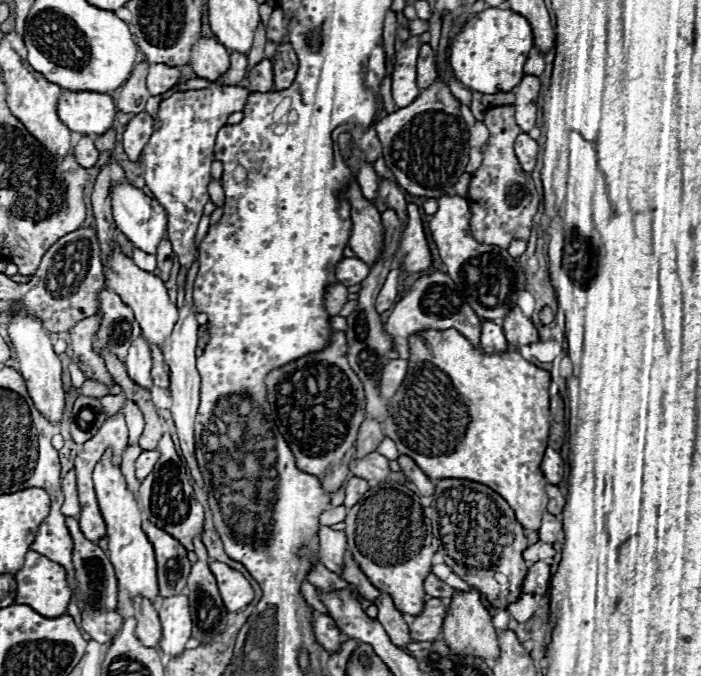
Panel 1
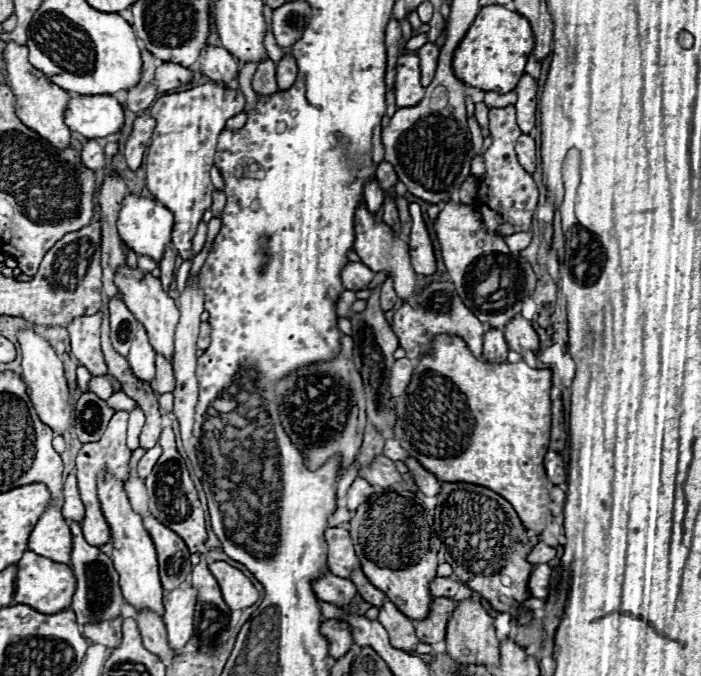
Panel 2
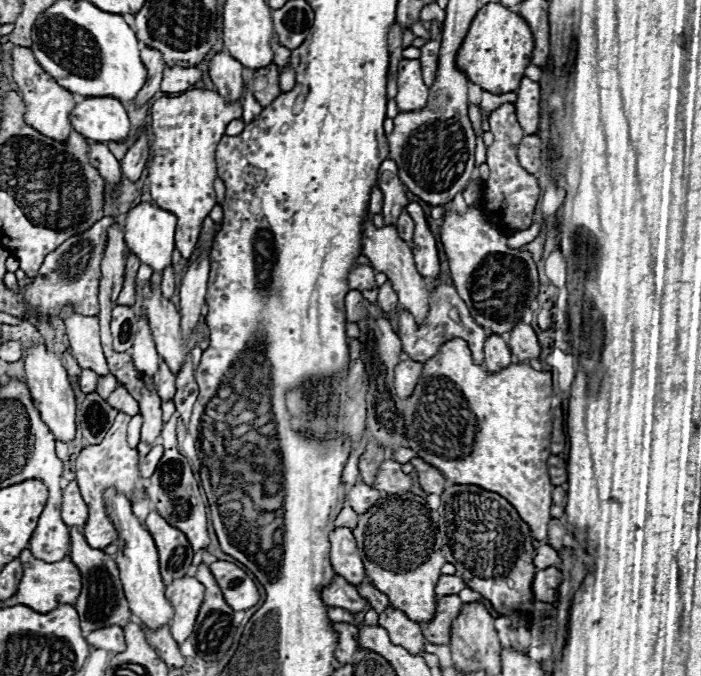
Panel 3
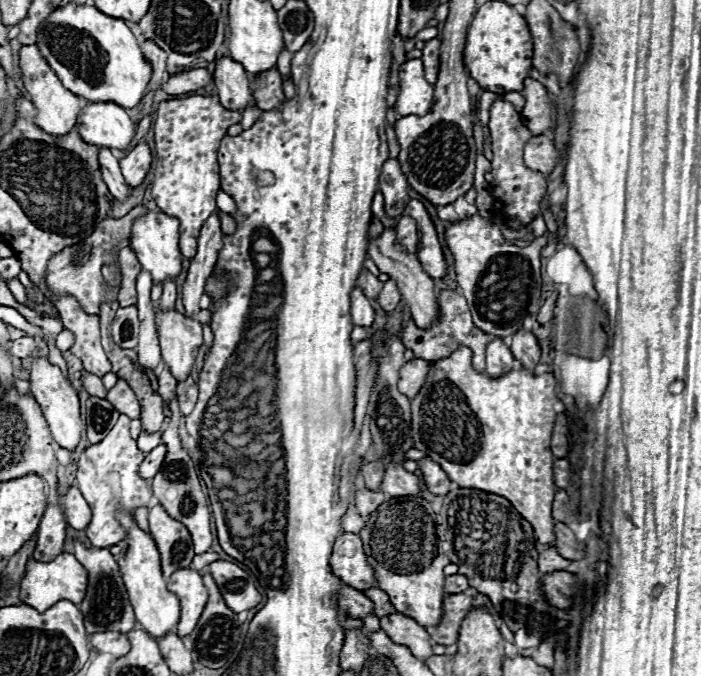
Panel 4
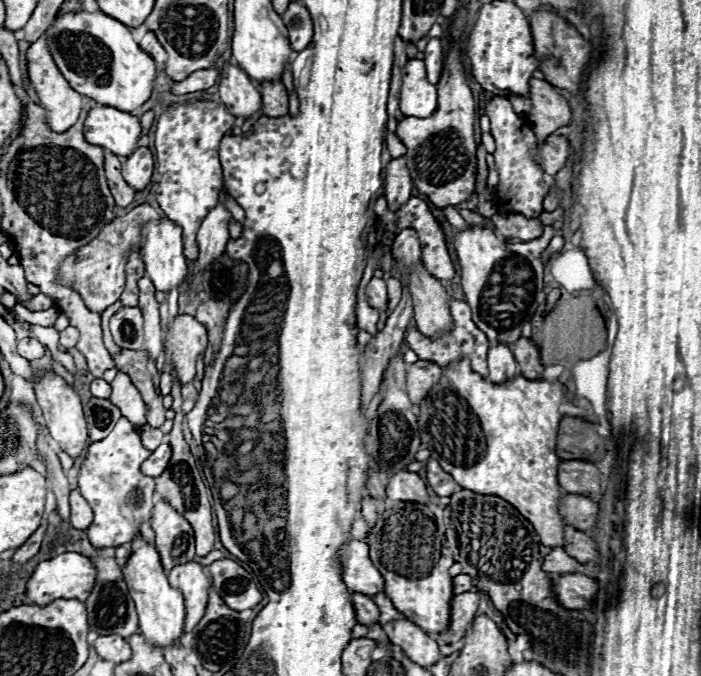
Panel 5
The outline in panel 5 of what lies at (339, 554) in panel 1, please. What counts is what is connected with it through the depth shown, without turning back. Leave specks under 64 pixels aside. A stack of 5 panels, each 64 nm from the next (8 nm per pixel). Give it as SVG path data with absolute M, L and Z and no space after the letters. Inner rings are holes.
M350 540L340 550L340 560L344 566L344 582L350 592L376 596L384 592L384 576L372 564L368 556L368 544L362 540Z

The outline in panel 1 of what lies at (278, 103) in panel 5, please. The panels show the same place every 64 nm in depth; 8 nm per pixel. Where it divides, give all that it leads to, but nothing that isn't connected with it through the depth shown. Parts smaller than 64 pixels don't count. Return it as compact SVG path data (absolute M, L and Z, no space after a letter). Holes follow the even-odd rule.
M262 60L250 72L250 90L252 92L272 92L274 90L274 72L272 72L270 60Z

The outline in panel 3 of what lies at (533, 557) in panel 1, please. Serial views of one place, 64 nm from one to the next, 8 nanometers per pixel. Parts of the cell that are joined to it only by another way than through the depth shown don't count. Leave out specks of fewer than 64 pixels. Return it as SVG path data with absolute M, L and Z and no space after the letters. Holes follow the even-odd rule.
M544 544L544 546L540 546L540 548L536 550L534 564L536 564L538 570L546 570L546 568L550 568L550 566L560 566L562 560L560 560L560 556L556 554L556 550L554 550L552 546Z

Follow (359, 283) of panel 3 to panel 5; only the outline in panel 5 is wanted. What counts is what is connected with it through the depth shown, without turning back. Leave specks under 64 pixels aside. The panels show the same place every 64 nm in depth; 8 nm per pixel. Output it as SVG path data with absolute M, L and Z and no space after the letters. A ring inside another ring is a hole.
M372 278L370 284L366 286L366 296L368 296L368 304L370 304L372 308L376 308L378 312L390 314L388 304L386 304L386 302L388 302L388 296L386 296L386 284L384 284L384 280Z

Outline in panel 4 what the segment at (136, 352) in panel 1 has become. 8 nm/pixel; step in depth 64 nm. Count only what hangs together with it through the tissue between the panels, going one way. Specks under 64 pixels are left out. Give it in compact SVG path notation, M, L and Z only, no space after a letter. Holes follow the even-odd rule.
M140 272L136 280L138 288L138 314L140 314L140 336L138 336L138 360L146 368L156 368L160 362L160 344L158 344L158 328L154 320L154 304L150 300L152 290L152 278L148 272Z

